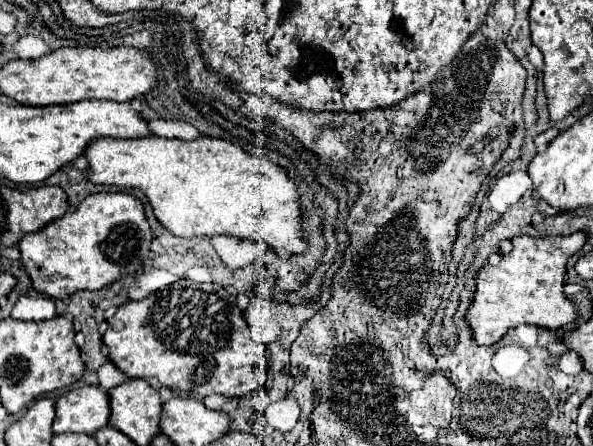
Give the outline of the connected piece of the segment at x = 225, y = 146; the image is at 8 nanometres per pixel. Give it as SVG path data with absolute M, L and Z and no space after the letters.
M147 136L139 140L93 140L85 158L89 162L89 180L95 184L115 184L123 188L141 188L149 198L155 218L175 236L183 238L211 238L217 234L253 240L263 248L283 252L287 256L299 256L307 250L303 236L303 208L299 190L283 168L273 164L265 156L251 156L243 148L221 140L201 136L197 140L169 140L161 136Z

